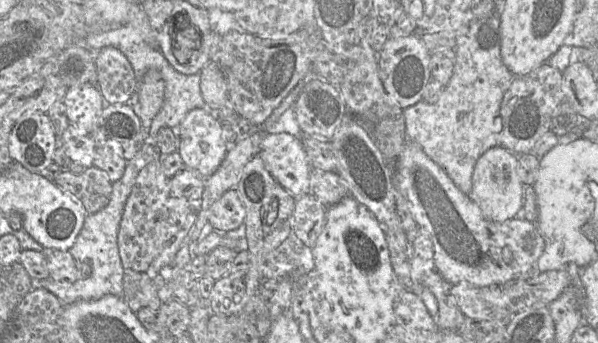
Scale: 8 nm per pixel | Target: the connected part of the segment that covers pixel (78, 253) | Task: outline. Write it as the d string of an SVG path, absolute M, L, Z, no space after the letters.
M135 160L127 162L122 178L112 183L112 193L108 204L98 212L86 215L83 228L69 250L77 263L77 267L78 264L82 263L91 266L91 276L86 279L78 279L74 283L56 282L49 278L45 281L34 281L36 282L35 286L44 287L65 305L78 300L97 300L106 295L122 296L125 270L119 254L118 232L126 201L140 171Z

